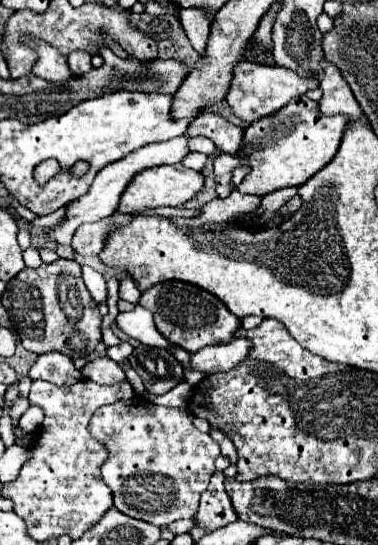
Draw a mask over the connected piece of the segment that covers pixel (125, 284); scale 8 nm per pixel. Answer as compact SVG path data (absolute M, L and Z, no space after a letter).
M126 276L126 278L120 282L120 298L122 298L122 300L128 300L128 302L136 304L138 298L140 298L140 294L142 294L142 292L140 292L138 282L136 282L134 278Z

